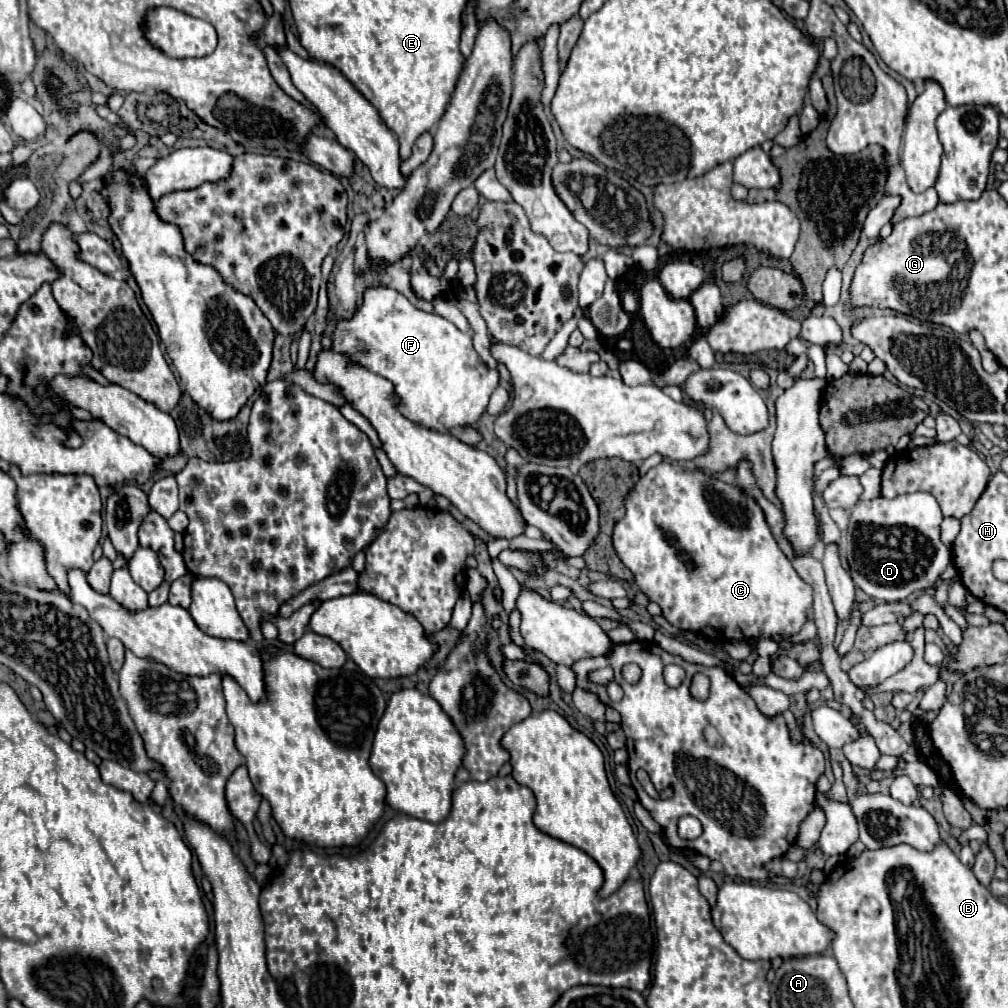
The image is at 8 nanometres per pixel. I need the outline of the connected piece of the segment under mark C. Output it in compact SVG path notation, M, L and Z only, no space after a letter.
M660 463L660 465L652 467L644 477L640 477L636 487L632 489L630 497L626 499L626 515L614 525L612 539L614 539L614 549L616 549L618 557L632 571L638 589L650 601L658 603L660 609L662 609L662 615L666 617L666 621L670 625L678 627L678 629L702 633L704 637L718 639L718 641L770 639L774 635L790 637L790 635L796 635L802 629L802 625L808 621L808 617L812 613L812 587L796 573L796 569L792 567L788 557L776 545L776 539L772 537L772 533L768 529L768 523L764 521L764 513L760 513L760 507L756 505L756 501L752 501L752 497L748 497L746 493L740 493L740 489L732 489L730 483L726 483L722 479L714 479L714 477L702 473L702 469L698 469L698 467Z

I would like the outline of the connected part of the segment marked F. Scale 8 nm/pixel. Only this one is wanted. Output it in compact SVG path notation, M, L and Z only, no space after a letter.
M370 287L364 293L362 307L348 321L340 321L334 327L332 349L346 353L352 361L362 363L368 371L386 377L394 383L396 393L402 399L400 411L414 423L438 433L448 433L456 427L472 427L486 411L488 399L498 387L498 371L490 369L472 347L472 337L456 329L436 313L424 313L390 287Z

